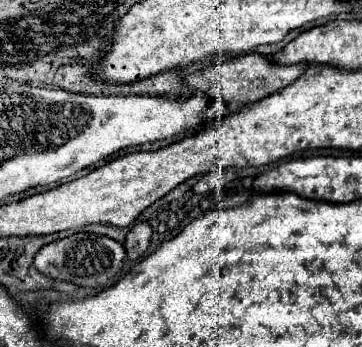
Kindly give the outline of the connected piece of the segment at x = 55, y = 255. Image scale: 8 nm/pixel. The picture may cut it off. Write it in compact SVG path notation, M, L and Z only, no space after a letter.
M74 233L70 237L58 239L42 247L34 263L36 263L36 269L48 275L50 279L70 281L78 287L100 287L120 273L124 259L126 259L126 251L124 251L124 245L120 245L118 241L96 233Z

